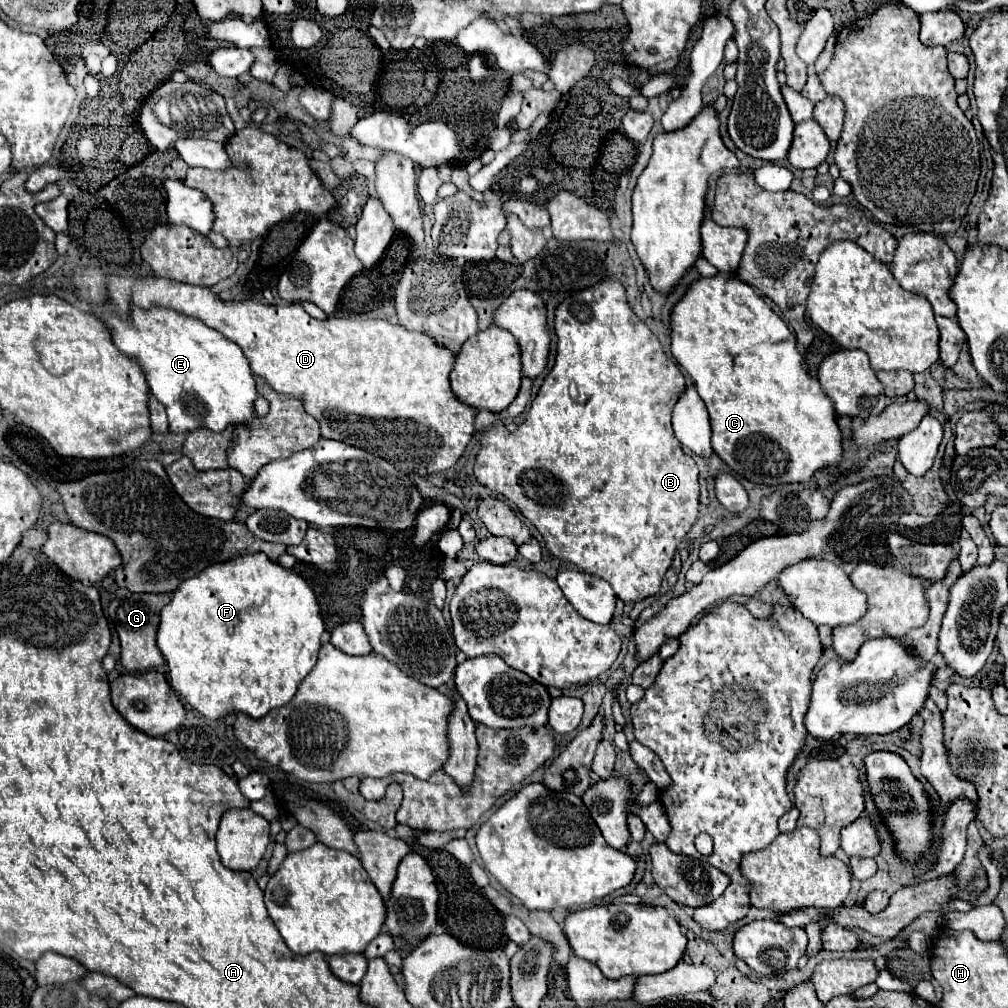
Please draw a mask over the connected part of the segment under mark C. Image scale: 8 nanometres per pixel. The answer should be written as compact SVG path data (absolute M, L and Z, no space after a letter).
M718 273L716 277L702 277L700 281L692 283L688 293L680 299L680 303L672 311L672 355L676 361L690 373L692 383L696 385L698 395L708 407L710 413L710 423L712 423L712 449L714 453L738 475L746 477L752 483L762 483L762 485L782 485L782 483L808 483L818 469L838 465L842 461L842 433L838 429L836 421L836 411L832 407L832 401L828 395L824 395L824 389L820 387L818 379L812 379L802 367L802 356L796 349L796 337L790 333L786 323L764 303L762 297L756 295L756 291L742 283L736 275L728 273Z

